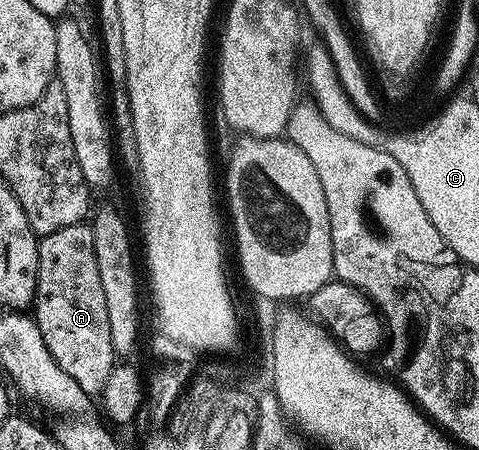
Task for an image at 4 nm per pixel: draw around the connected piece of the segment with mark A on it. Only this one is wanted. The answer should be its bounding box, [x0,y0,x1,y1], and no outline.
[33,225,117,395]

